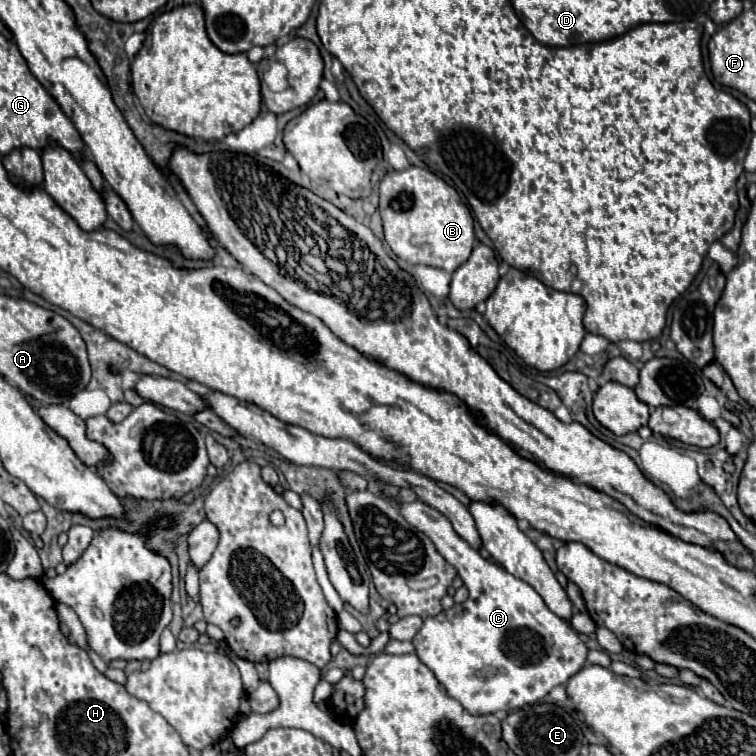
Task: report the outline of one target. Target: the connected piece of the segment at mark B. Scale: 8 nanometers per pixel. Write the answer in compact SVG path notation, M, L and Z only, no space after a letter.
M409 166L399 172L387 172L379 184L379 212L387 244L409 264L425 264L453 272L472 252L473 216L457 190L431 170Z

